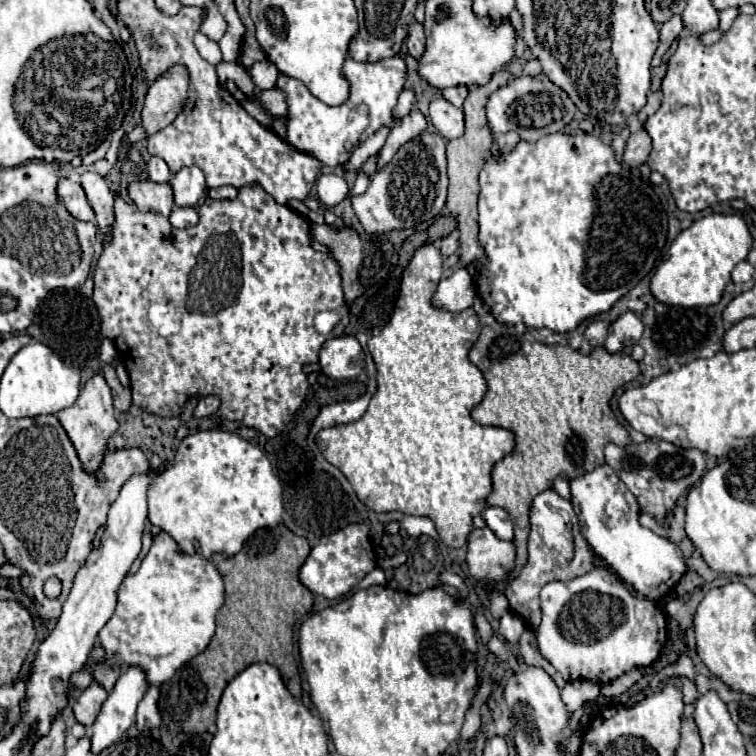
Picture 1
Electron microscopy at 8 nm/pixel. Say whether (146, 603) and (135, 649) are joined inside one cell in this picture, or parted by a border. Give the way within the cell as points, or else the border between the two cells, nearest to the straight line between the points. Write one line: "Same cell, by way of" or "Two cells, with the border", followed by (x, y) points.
Same cell, by way of (143, 634)

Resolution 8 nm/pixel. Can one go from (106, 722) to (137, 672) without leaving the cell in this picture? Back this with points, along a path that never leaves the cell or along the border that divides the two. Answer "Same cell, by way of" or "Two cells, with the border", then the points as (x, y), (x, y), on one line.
Same cell, by way of (109, 709)

